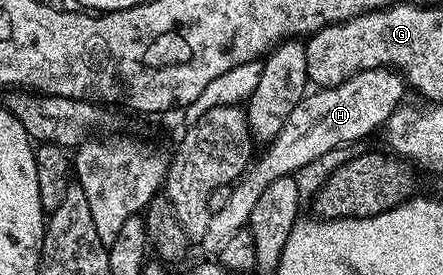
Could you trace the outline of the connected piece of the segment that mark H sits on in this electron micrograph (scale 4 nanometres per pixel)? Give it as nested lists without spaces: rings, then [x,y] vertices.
[[[389,67],[361,70],[360,73],[354,74],[351,78],[345,78],[343,82],[335,86],[311,89],[306,97],[300,100],[300,104],[296,104],[292,108],[292,113],[288,115],[288,120],[284,120],[284,128],[280,128],[280,132],[263,149],[266,151],[263,154],[261,151],[246,167],[246,173],[230,186],[228,201],[220,207],[220,212],[211,214],[208,220],[208,232],[201,240],[201,249],[204,248],[210,253],[207,255],[217,255],[218,251],[222,249],[222,245],[236,231],[247,229],[252,216],[252,204],[256,204],[256,200],[260,200],[261,194],[264,193],[264,188],[268,188],[268,184],[272,184],[272,180],[297,175],[299,173],[297,170],[302,170],[305,166],[310,166],[313,162],[320,161],[325,154],[332,153],[337,146],[346,146],[349,142],[362,140],[376,128],[381,129],[387,119],[403,103],[405,99],[403,98],[404,92],[406,93],[405,79],[397,71]]]

